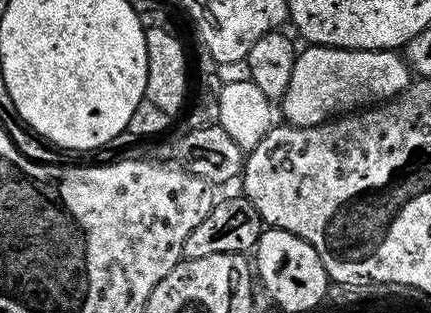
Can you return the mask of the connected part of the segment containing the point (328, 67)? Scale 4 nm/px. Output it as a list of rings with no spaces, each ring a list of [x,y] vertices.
[[[313,46],[293,63],[293,75],[283,99],[290,127],[320,126],[332,110],[361,112],[392,102],[412,86],[411,72],[401,54],[388,50],[338,50]]]

